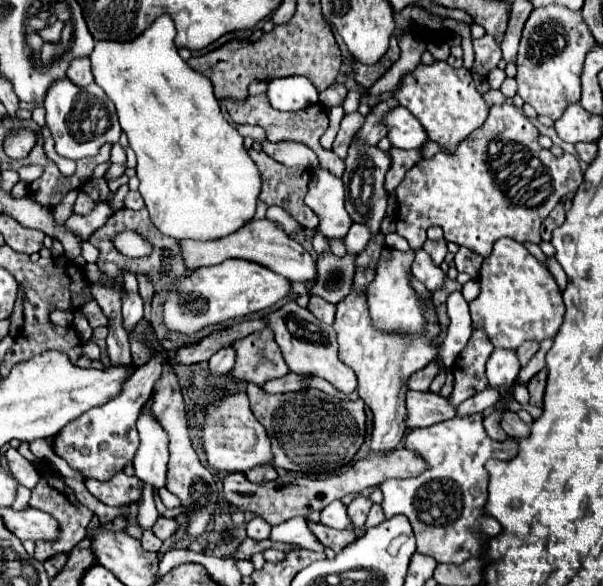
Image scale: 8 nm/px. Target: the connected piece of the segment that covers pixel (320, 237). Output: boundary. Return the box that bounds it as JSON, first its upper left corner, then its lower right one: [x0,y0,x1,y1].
[311,232,331,256]

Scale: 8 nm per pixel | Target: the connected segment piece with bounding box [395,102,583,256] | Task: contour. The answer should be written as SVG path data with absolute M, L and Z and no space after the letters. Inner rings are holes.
M511 104L491 106L489 118L481 128L477 128L465 142L459 142L455 152L437 152L433 158L423 158L407 170L403 182L397 186L397 234L407 238L413 250L421 250L427 240L429 226L441 226L445 240L465 246L481 256L489 256L493 242L509 236L517 242L541 242L539 228L549 212L559 204L559 200L579 188L583 172L579 168L577 156L553 156L551 150L539 144L539 130Z

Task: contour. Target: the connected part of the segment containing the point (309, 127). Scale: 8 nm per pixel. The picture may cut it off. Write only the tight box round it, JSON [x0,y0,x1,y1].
[227,94,329,148]

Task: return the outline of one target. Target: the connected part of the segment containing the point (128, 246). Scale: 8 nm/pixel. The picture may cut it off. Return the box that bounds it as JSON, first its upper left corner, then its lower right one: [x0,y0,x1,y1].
[113,232,151,258]

